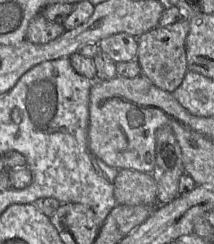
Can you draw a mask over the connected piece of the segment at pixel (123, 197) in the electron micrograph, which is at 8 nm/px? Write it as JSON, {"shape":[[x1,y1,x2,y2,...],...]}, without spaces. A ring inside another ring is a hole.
{"shape":[[120,169,114,180,118,205,157,205,157,187,151,173]]}

